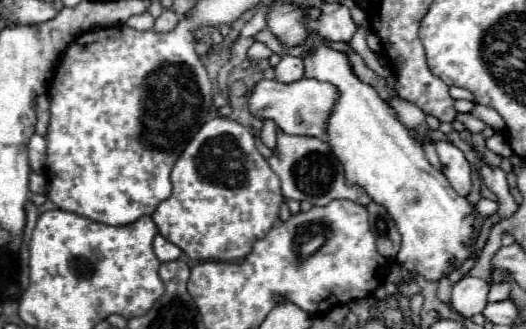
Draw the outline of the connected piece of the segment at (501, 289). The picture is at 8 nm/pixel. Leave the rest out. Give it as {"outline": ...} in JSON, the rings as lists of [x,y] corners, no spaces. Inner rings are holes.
{"outline":[[[502,282],[502,284],[492,284],[490,294],[488,294],[488,302],[502,302],[510,296],[510,282]]]}

